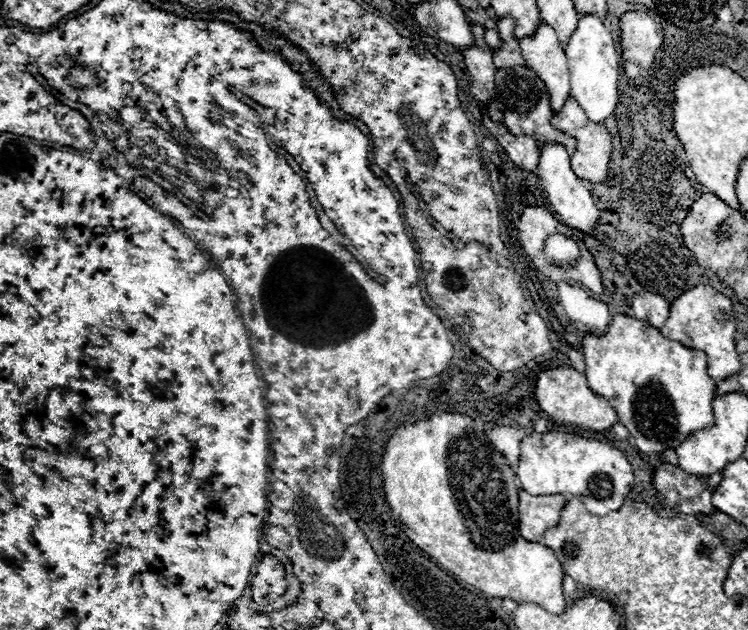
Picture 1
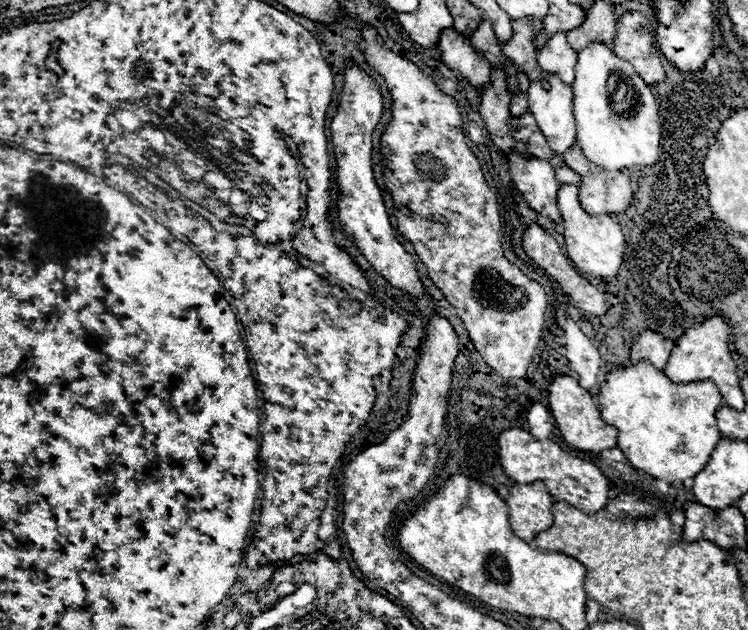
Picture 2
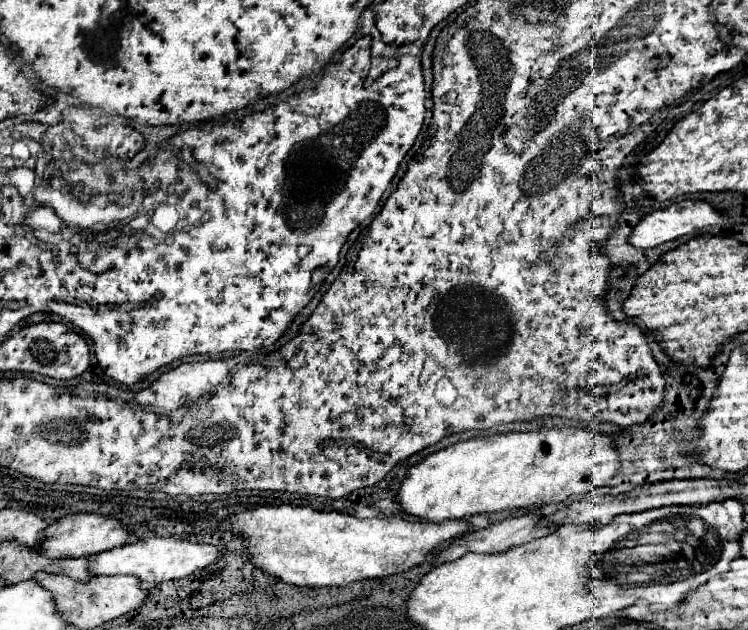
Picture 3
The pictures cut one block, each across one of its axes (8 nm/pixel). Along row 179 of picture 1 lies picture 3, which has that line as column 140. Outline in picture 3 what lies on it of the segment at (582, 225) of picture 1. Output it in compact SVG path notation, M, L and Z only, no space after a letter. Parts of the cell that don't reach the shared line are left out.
M144 538L136 544L124 544L116 546L108 552L100 552L94 556L94 574L104 576L116 576L116 574L132 574L138 576L142 582L166 582L166 580L178 580L190 576L194 570L206 568L214 564L220 556L220 550L212 544L198 544L188 540L176 540L176 538Z

